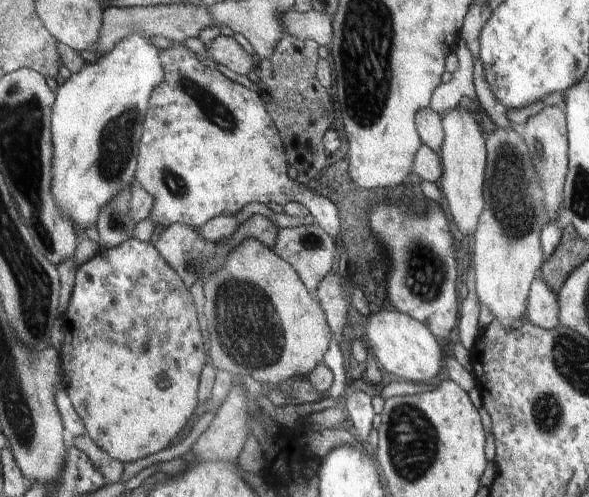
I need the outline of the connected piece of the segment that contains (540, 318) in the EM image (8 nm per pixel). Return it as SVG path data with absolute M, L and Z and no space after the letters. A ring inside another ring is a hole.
M540 276L534 277L527 294L524 320L550 330L559 325L558 309L556 295L550 292Z

